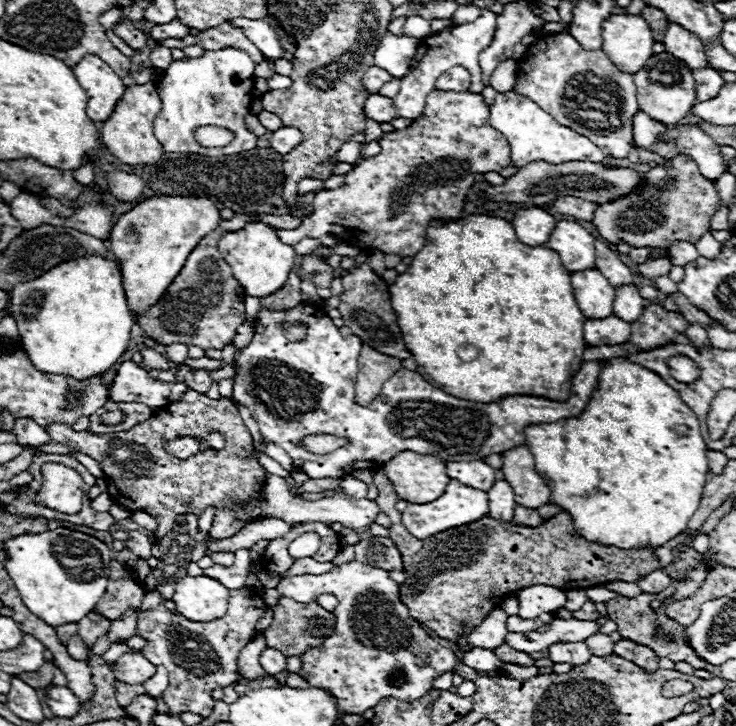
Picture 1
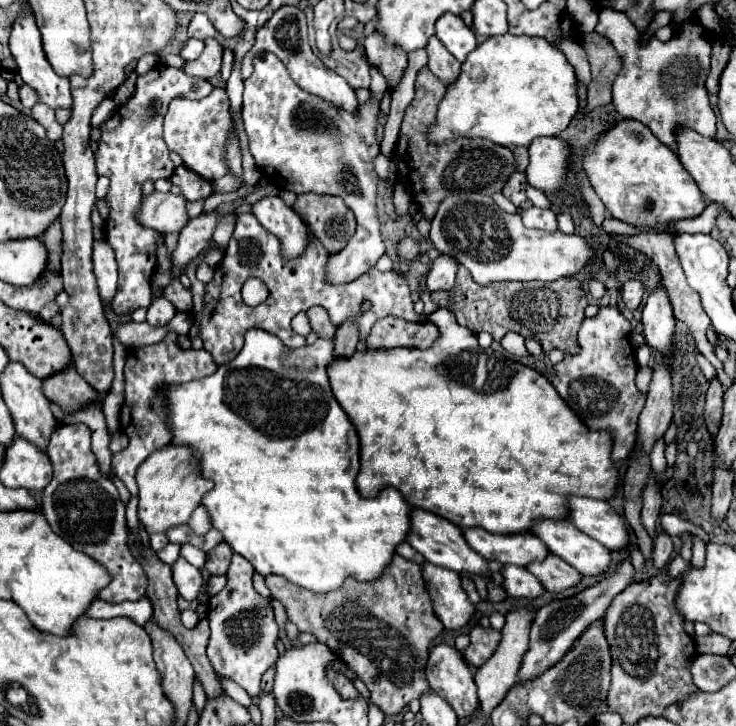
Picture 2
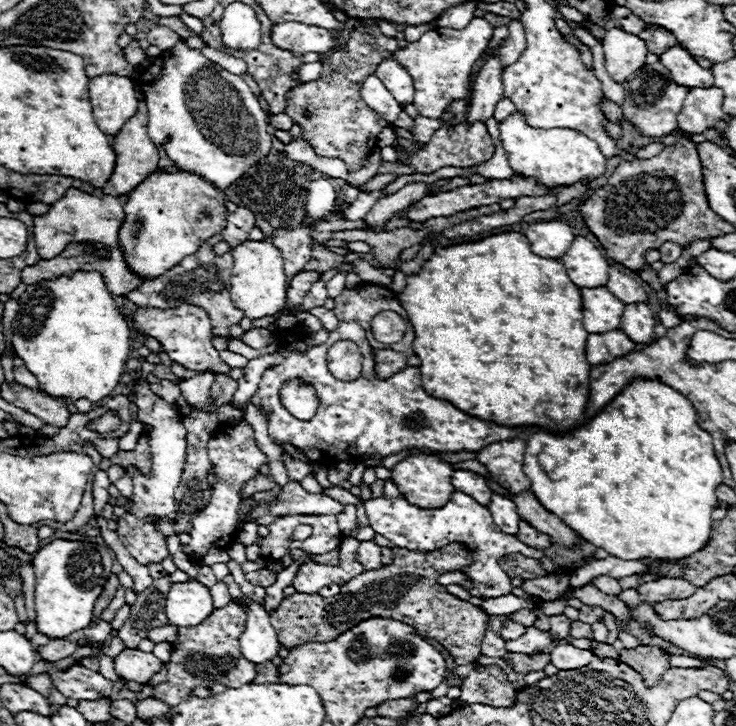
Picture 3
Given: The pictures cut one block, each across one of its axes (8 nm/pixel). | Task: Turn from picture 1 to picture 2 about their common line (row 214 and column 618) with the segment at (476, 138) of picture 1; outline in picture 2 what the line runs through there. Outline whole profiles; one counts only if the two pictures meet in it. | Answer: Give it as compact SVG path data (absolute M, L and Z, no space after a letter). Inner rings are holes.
M606 306L594 318L586 318L582 322L578 342L580 352L576 356L564 356L562 362L554 364L556 374L552 384L588 428L612 432L612 460L620 462L630 456L636 444L638 416L646 400L646 394L642 394L634 384L638 364L630 344L630 322L616 306Z

